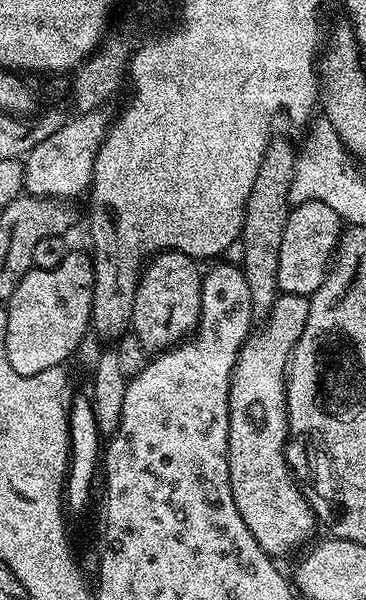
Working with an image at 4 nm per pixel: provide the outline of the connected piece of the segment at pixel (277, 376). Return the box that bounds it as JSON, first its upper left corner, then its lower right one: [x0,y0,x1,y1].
[229,293,319,559]

